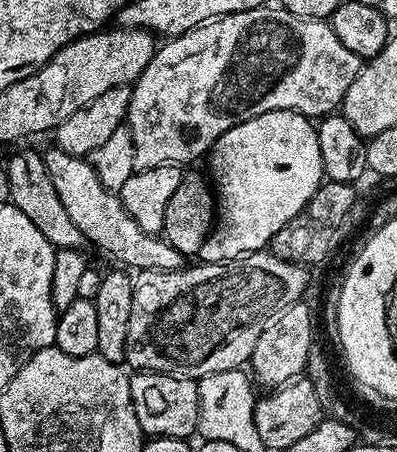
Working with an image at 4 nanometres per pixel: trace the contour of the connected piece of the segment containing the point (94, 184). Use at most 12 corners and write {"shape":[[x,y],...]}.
{"shape":[[44,156],[91,246],[130,271],[176,271],[182,253],[140,231],[87,158]]}

